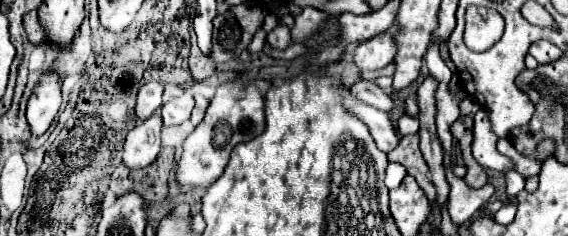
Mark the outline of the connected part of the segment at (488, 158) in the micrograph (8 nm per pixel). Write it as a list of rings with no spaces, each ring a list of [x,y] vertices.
[[[481,107],[475,113],[475,117],[473,117],[473,145],[471,145],[471,153],[473,153],[475,161],[479,165],[483,165],[483,167],[497,169],[497,171],[513,169],[513,163],[495,149],[497,141],[499,141],[499,137],[491,129],[489,113],[485,113],[485,109]]]

